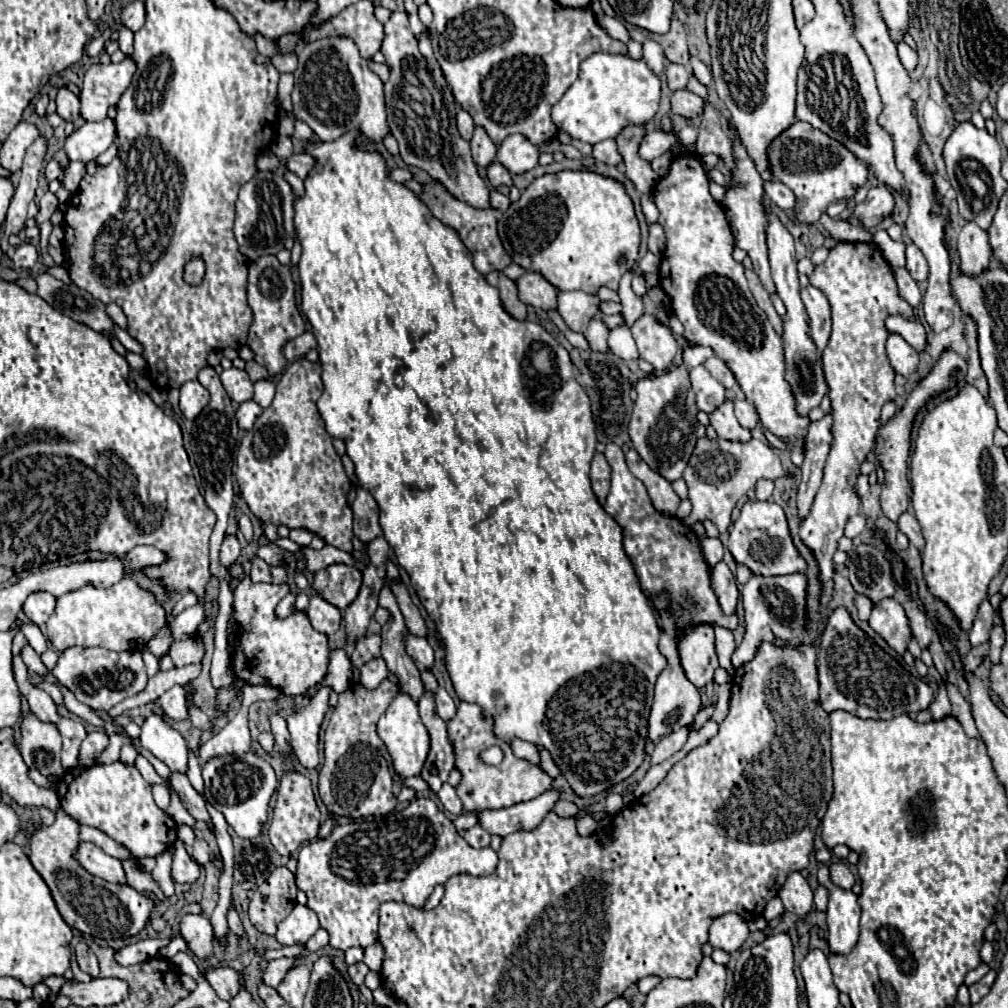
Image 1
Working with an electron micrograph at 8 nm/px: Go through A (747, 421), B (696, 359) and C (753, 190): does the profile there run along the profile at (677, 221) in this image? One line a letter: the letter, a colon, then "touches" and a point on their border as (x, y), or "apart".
A: touches (754, 407)
B: touches (707, 346)
C: touches (729, 223)

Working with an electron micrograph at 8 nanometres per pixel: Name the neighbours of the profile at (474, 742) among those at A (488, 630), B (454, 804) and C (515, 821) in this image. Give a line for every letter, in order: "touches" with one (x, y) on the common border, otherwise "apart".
A: touches (487, 715)
B: touches (459, 799)
C: touches (514, 804)

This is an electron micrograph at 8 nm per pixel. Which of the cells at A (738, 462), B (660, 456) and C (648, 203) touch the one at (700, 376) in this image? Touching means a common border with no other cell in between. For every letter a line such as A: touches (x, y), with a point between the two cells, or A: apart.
A: apart
B: touches (693, 389)
C: apart

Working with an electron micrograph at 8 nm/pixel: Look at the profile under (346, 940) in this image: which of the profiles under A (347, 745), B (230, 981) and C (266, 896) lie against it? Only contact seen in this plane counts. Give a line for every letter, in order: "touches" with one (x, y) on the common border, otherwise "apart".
A: touches (372, 816)
B: apart
C: touches (295, 882)

